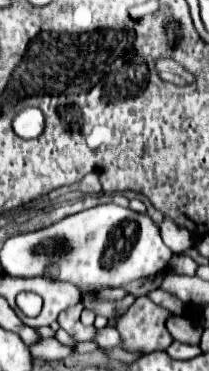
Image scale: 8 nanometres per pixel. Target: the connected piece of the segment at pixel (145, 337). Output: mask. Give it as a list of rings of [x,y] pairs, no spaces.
[[[147,296],[137,298],[131,310],[119,320],[117,330],[125,340],[125,350],[141,350],[145,354],[165,350],[173,338],[165,328],[169,312],[153,304]]]

